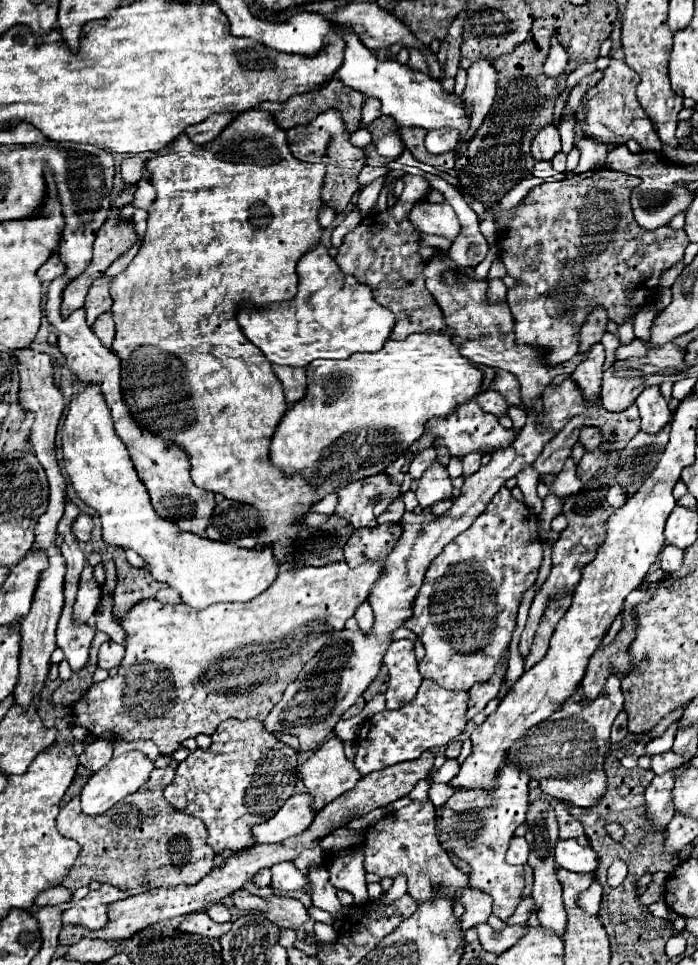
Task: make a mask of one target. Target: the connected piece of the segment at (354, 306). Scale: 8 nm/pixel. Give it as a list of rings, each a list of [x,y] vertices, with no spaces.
[[[324,245],[304,253],[296,271],[300,283],[292,301],[270,309],[248,305],[238,313],[242,333],[270,363],[306,367],[314,359],[348,359],[358,351],[380,351],[394,327],[394,315],[374,301],[368,285],[340,271]]]

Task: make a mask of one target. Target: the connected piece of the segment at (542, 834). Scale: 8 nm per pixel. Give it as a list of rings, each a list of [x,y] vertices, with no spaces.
[[[540,797],[536,801],[530,803],[528,809],[528,833],[526,833],[526,841],[530,845],[530,855],[528,855],[528,865],[534,869],[534,887],[532,887],[532,899],[536,901],[536,915],[538,921],[544,929],[554,931],[556,935],[564,935],[564,925],[566,925],[566,911],[562,905],[562,887],[556,879],[556,865],[554,865],[554,845],[558,841],[558,823],[556,823],[556,815],[552,805]]]

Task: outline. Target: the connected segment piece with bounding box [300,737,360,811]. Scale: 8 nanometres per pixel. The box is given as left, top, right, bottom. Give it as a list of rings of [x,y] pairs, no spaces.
[[[330,737],[320,749],[316,749],[302,765],[300,773],[306,793],[312,795],[312,807],[316,807],[316,811],[334,801],[338,795],[354,789],[360,779],[354,763],[346,759],[338,737]]]

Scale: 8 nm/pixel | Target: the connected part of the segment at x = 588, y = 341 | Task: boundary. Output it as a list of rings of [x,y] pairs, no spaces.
[[[596,307],[596,311],[590,311],[588,313],[588,319],[584,321],[582,325],[582,331],[580,331],[580,344],[578,353],[586,353],[586,349],[596,343],[596,341],[601,341],[602,333],[606,331],[608,321],[608,315],[602,307]]]

